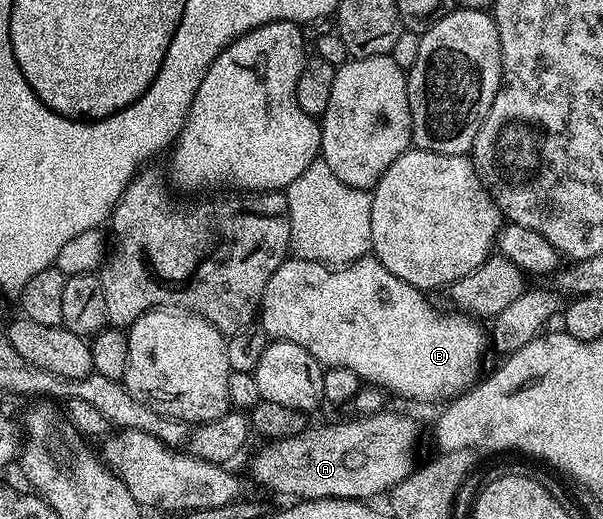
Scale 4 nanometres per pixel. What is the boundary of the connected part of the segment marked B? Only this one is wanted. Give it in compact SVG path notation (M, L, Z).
M289 256L285 258L284 263L278 268L278 272L274 272L274 276L270 276L270 280L266 284L266 292L262 292L258 322L268 333L269 339L277 342L298 344L298 348L306 348L306 352L310 352L310 356L318 359L320 365L325 368L330 366L350 368L350 372L354 372L359 376L361 383L367 384L372 388L379 388L384 392L389 390L390 393L397 394L400 398L413 398L416 402L441 401L440 403L443 403L445 400L451 400L456 395L464 393L465 390L471 390L477 382L481 381L480 361L484 358L484 345L489 345L490 338L486 333L485 327L483 330L479 326L481 323L472 314L461 312L456 308L439 310L428 298L431 297L425 291L420 290L416 286L406 284L406 280L398 280L398 276L394 276L394 272L387 270L375 256L365 256L359 258L357 262L350 262L347 266L339 268L333 268L322 262L311 262L305 258Z

